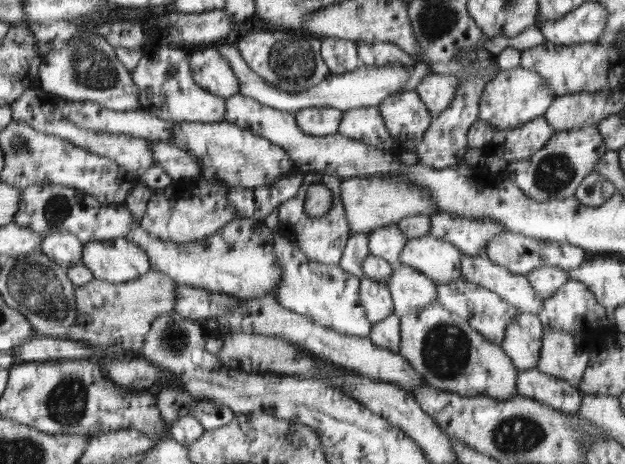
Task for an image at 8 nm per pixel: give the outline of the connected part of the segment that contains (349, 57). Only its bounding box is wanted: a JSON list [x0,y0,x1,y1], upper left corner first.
[321,37,359,74]

